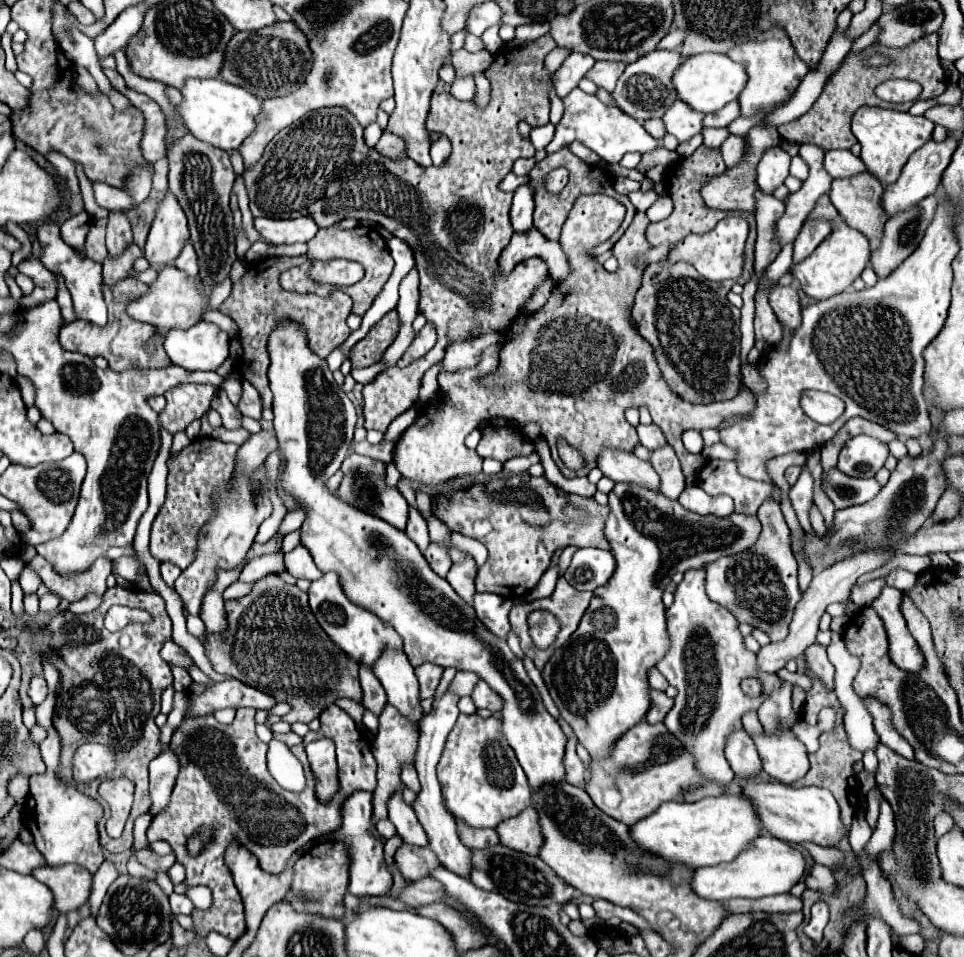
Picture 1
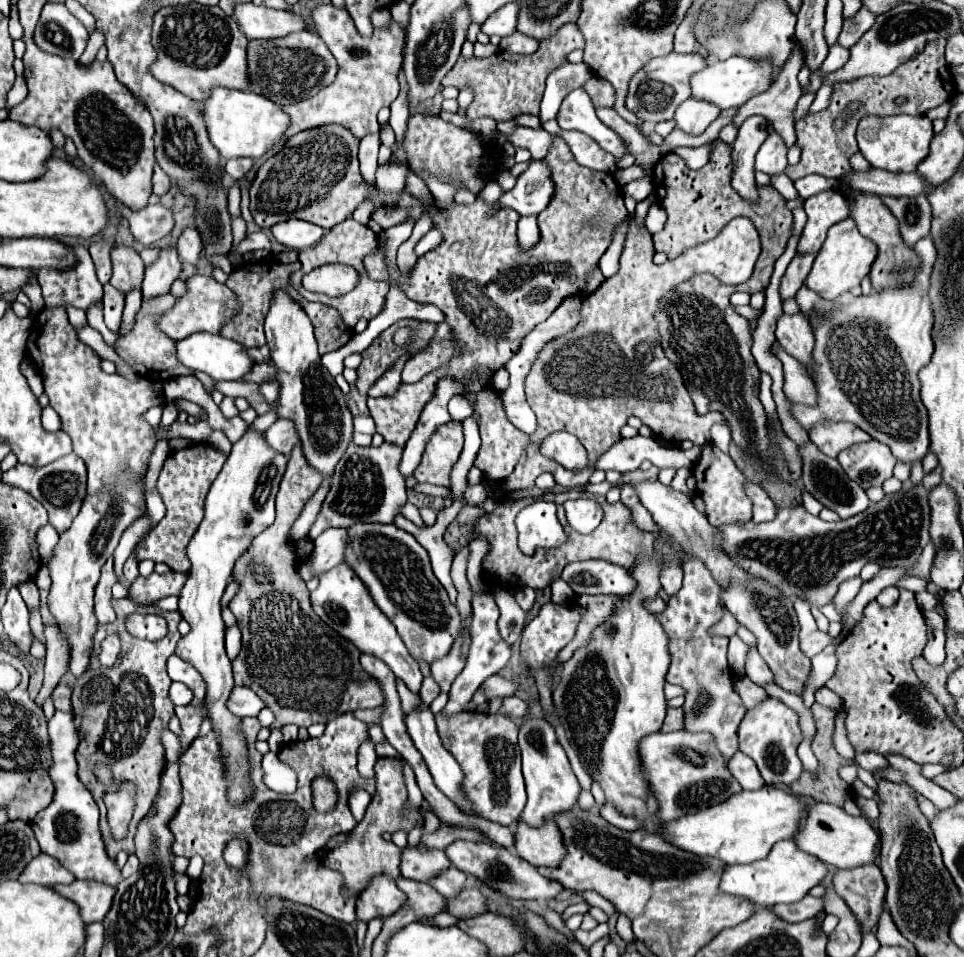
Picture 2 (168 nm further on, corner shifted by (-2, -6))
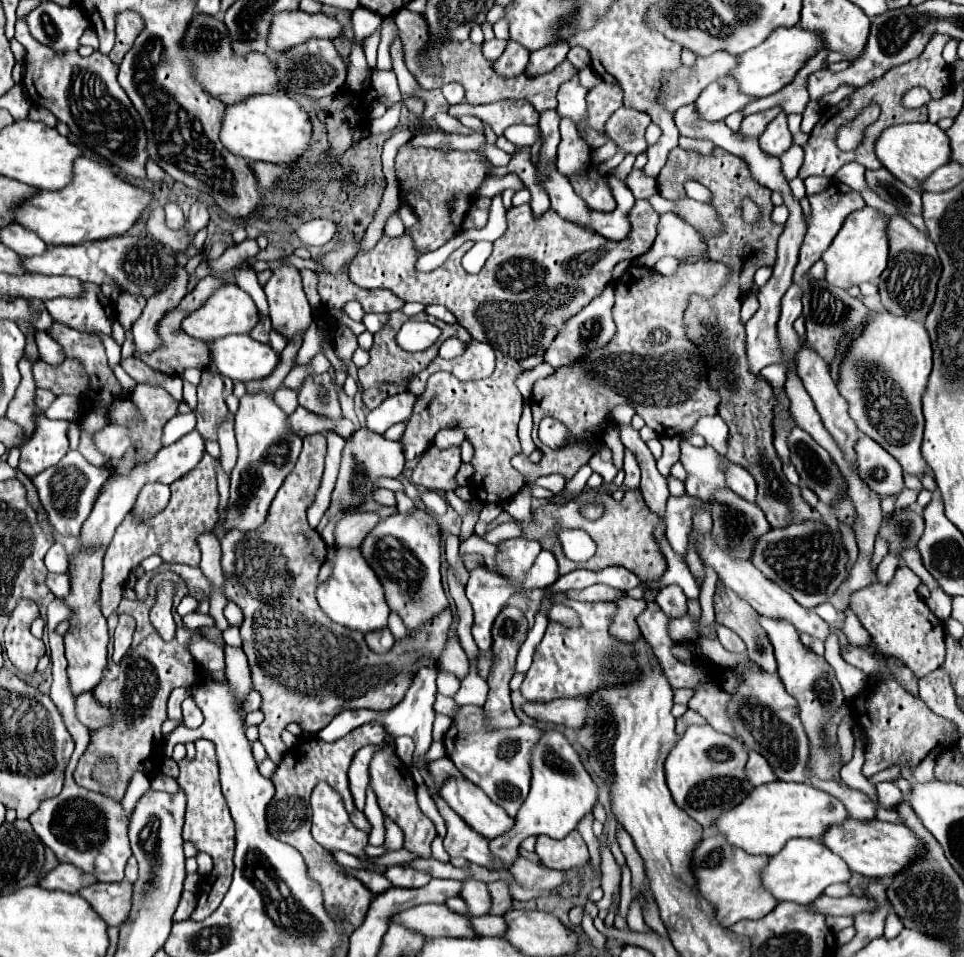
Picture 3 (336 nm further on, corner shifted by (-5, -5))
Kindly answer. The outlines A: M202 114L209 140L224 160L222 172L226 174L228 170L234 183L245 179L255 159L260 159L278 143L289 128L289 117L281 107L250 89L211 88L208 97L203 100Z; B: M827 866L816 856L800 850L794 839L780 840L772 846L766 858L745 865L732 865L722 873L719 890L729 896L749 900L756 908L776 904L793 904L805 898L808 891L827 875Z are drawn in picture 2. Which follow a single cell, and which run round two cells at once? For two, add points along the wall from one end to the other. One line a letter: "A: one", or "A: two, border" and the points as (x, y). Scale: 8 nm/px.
A: two, border (254, 159), (248, 156), (236, 156), (228, 158), (224, 162)
B: one

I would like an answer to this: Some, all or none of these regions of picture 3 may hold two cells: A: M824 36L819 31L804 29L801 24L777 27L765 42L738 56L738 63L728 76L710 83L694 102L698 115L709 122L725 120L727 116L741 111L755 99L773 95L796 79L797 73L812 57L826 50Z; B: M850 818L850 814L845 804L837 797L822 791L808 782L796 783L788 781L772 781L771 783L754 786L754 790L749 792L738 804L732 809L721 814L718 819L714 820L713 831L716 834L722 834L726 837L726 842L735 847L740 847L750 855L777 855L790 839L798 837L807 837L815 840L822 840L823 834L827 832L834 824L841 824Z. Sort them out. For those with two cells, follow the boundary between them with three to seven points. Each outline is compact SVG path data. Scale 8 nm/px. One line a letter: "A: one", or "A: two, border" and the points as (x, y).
A: two, border (728, 76), (730, 75), (735, 79), (742, 91), (758, 97)
B: one

